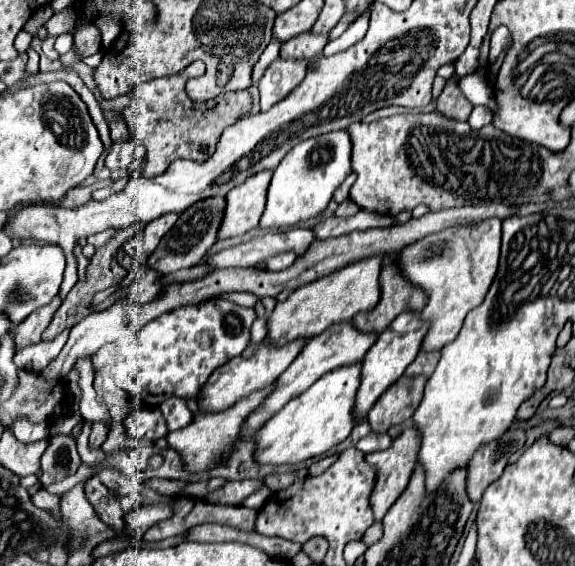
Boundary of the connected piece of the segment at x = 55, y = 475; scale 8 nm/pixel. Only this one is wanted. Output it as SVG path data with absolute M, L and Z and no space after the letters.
M71 435L51 437L51 443L41 459L39 479L43 487L49 487L55 481L61 481L77 471L81 459L77 455L77 441Z

